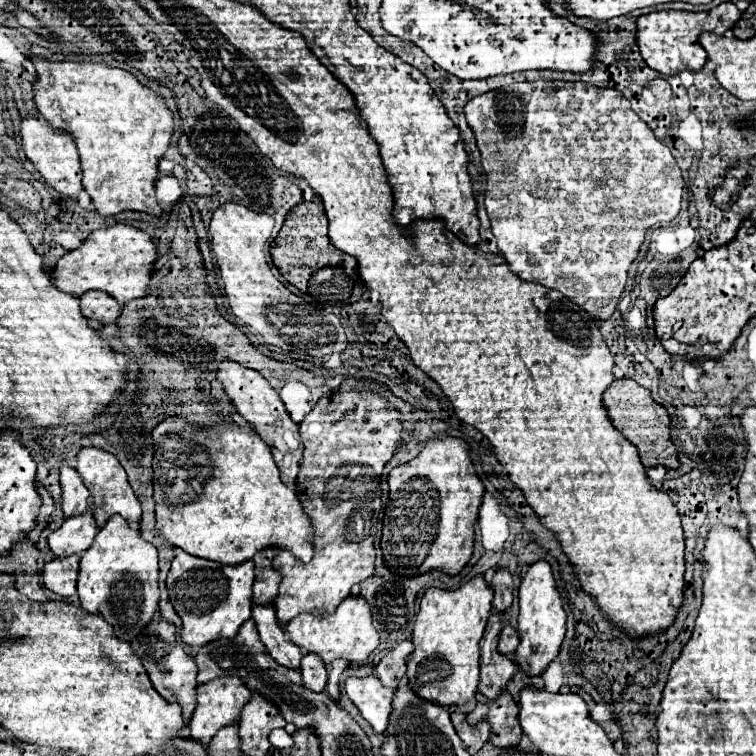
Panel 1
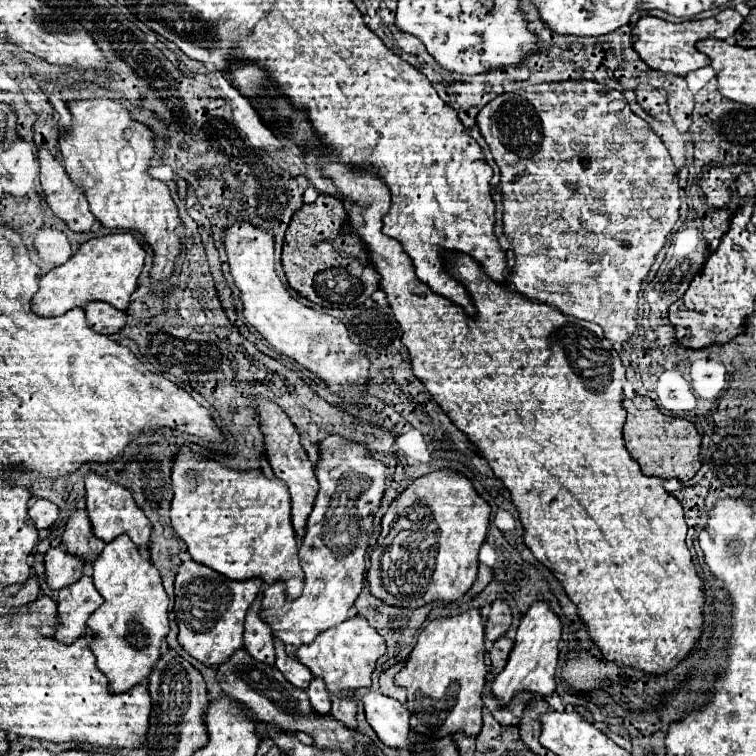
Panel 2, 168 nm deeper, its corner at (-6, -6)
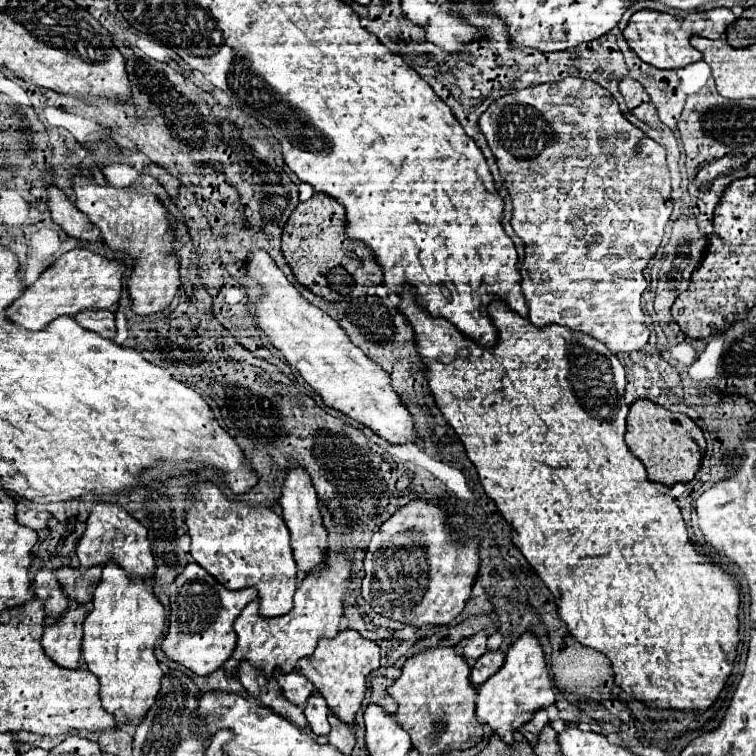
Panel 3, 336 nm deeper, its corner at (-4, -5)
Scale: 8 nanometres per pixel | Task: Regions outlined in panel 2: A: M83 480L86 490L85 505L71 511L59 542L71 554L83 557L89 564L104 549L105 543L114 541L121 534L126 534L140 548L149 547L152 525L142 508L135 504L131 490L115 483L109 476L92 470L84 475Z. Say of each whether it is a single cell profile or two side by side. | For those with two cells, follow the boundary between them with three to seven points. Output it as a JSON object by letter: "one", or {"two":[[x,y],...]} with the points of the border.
{"A":{"two":[[84,505],[89,518],[90,528],[105,542]]}}

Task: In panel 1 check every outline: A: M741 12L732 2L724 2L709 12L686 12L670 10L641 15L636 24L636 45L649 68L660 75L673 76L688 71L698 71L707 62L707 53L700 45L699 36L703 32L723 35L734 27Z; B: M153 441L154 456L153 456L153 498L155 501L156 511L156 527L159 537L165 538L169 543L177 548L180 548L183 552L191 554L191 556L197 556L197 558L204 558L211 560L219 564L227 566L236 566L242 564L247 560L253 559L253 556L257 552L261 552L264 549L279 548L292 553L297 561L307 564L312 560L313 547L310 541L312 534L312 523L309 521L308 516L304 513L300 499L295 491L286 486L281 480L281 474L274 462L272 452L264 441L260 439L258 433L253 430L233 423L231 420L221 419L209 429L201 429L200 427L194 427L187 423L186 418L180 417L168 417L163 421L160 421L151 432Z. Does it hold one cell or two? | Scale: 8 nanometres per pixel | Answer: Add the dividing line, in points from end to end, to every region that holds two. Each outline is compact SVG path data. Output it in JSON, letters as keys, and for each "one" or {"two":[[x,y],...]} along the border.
{"A":"one","B":"one"}

